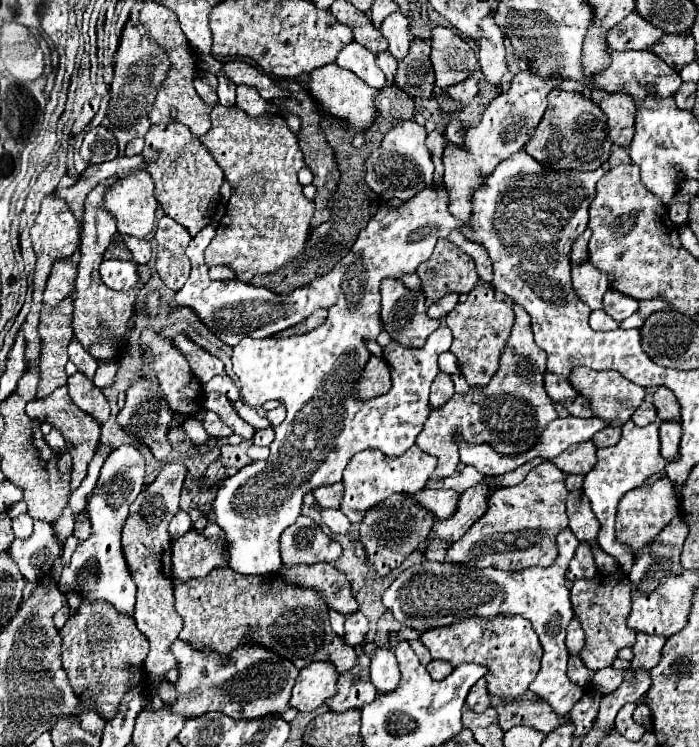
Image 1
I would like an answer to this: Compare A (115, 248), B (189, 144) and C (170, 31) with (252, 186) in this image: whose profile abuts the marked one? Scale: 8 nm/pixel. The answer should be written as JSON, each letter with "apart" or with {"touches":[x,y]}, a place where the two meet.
{"A":"apart","B":{"touches":[212,158]},"C":{"touches":[210,122]}}

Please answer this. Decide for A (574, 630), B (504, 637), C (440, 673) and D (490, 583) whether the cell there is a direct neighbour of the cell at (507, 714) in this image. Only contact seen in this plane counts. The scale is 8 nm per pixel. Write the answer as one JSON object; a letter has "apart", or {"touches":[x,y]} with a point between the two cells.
{"A":"apart","B":{"touches":[514,700]},"C":"apart","D":{"touches":[550,707]}}

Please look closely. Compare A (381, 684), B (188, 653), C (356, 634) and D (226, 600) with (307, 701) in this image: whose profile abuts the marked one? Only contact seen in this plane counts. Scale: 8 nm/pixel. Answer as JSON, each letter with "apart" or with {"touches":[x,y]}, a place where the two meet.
{"A":"apart","B":{"touches":[292,687]},"C":"apart","D":{"touches":[323,660]}}

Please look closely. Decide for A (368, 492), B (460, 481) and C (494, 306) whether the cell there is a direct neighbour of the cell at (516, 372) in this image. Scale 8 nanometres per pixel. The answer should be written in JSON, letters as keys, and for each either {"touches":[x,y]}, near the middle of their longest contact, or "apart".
{"A":{"touches":[428,454]},"B":{"touches":[445,476]},"C":{"touches":[501,350]}}

